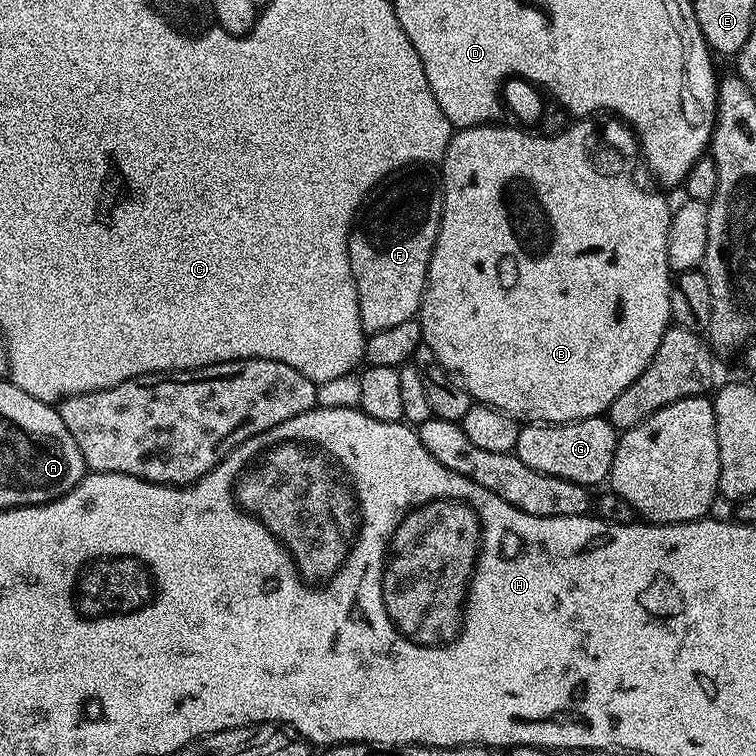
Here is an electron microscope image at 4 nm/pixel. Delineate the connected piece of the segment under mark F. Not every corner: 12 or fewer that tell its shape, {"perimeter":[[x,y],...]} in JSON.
{"perimeter":[[405,166],[348,237],[365,333],[419,313],[444,185]]}

